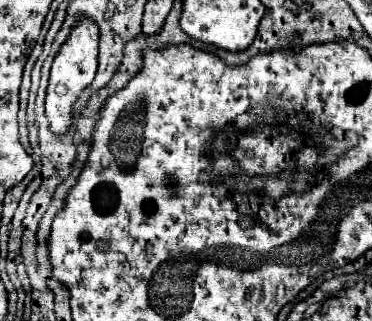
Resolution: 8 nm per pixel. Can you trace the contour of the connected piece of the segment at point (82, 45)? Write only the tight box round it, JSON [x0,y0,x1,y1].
[46,17,100,133]

